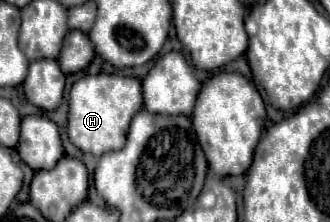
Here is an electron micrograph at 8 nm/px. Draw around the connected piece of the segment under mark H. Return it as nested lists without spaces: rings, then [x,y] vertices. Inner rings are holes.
[[[110,73],[84,75],[70,89],[68,101],[68,137],[70,141],[90,155],[104,155],[124,147],[124,137],[128,133],[130,119],[142,109],[140,79],[120,77]]]

